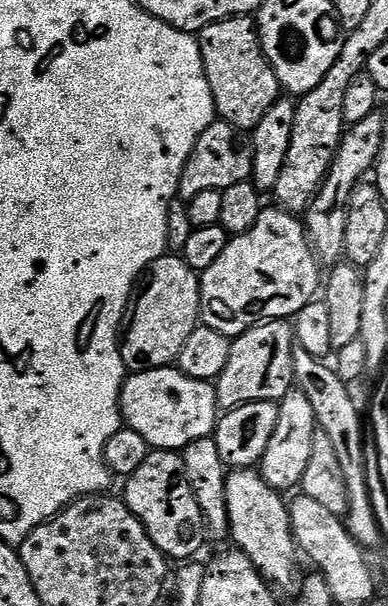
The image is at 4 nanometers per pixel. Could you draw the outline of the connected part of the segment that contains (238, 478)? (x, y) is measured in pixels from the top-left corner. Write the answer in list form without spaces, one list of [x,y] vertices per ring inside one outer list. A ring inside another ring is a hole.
[[[235,469],[228,474],[227,484],[225,485],[225,501],[229,515],[230,538],[235,538],[234,546],[238,550],[245,552],[249,561],[259,571],[260,575],[267,580],[272,588],[287,587],[295,579],[295,555],[297,556],[297,546],[294,534],[291,531],[290,513],[288,504],[280,492],[274,491],[266,483],[255,469]]]

